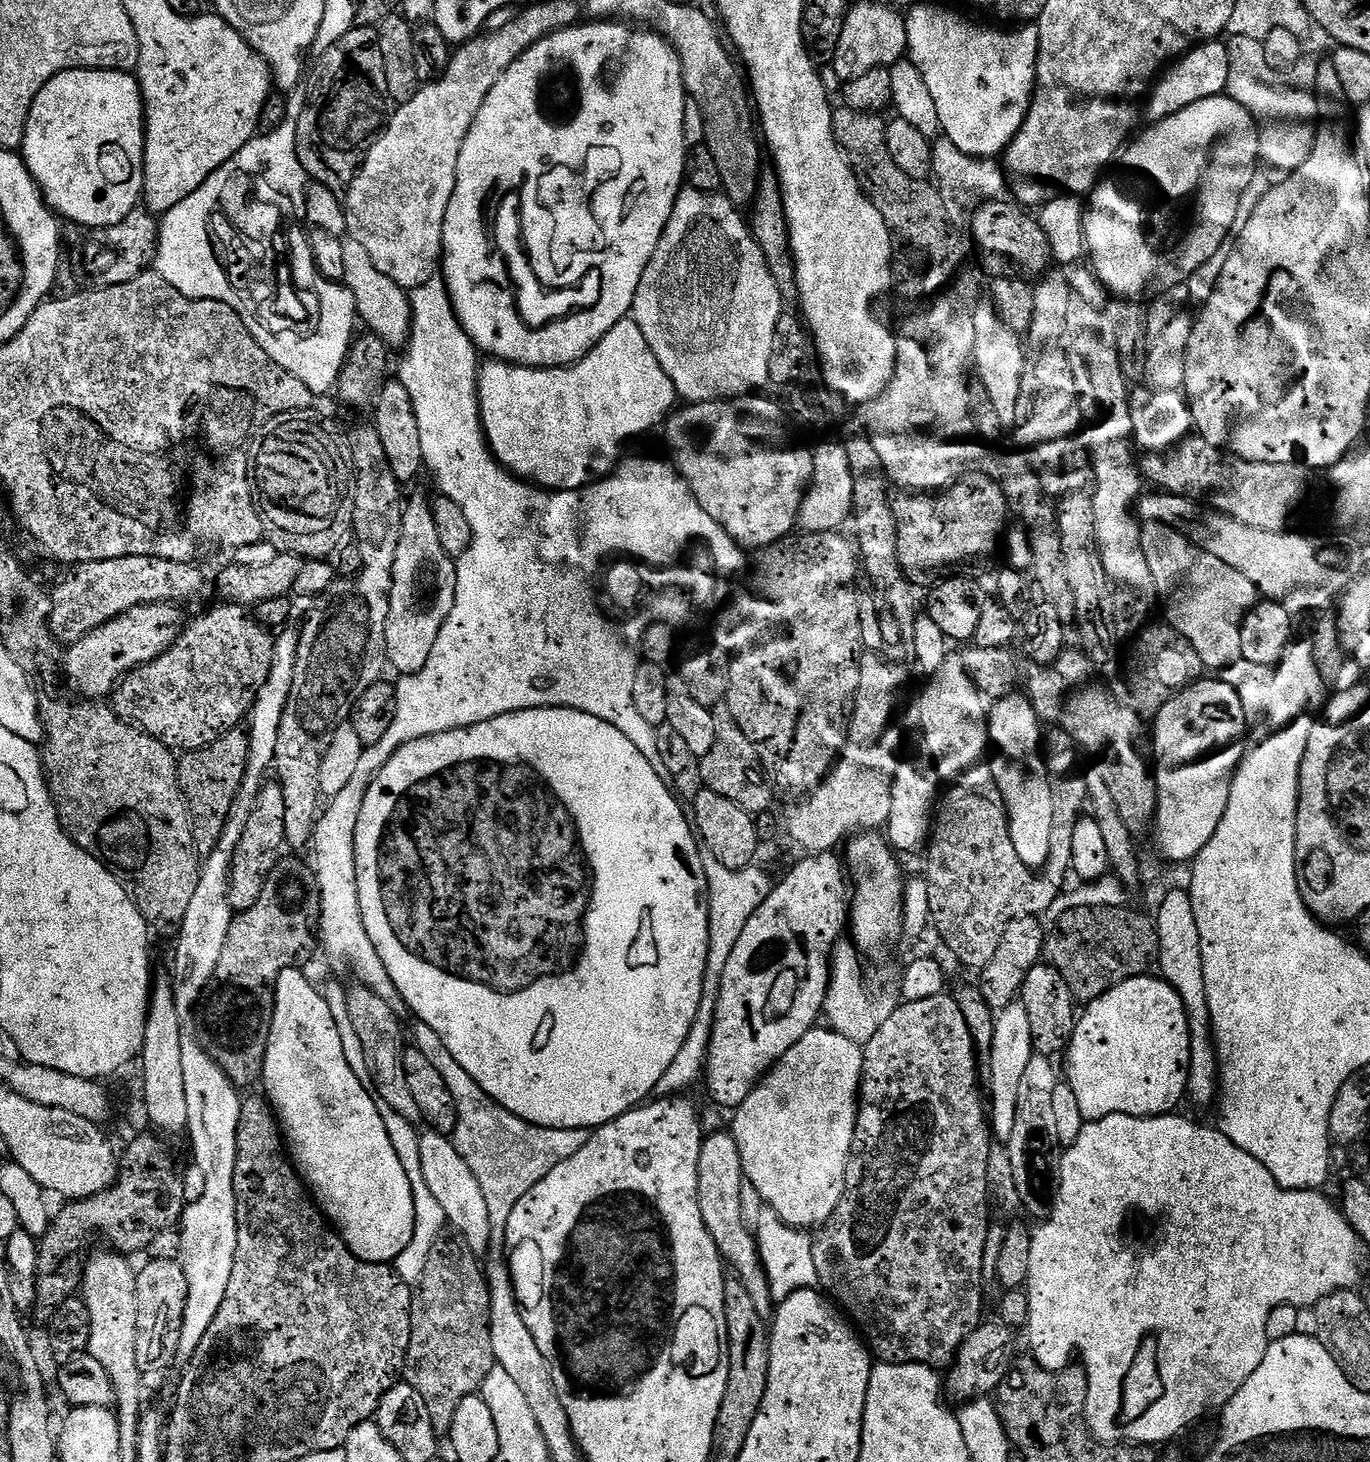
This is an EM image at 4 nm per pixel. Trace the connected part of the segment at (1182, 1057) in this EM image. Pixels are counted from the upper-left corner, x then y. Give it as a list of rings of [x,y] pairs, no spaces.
[[[1155,975],[1139,976],[1138,978],[1130,978],[1126,982],[1122,982],[1118,986],[1114,986],[1106,994],[1102,994],[1098,999],[1092,1001],[1079,1013],[1076,1029],[1072,1035],[1072,1040],[1068,1044],[1064,1068],[1062,1064],[1063,1079],[1070,1086],[1070,1090],[1074,1094],[1074,1102],[1078,1106],[1078,1110],[1082,1112],[1082,1118],[1085,1122],[1101,1120],[1107,1116],[1114,1114],[1122,1114],[1123,1116],[1166,1116],[1177,1111],[1176,1108],[1180,1104],[1180,1099],[1185,1099],[1188,1091],[1188,1075],[1190,1074],[1190,1024],[1186,1018],[1186,1012],[1182,1006],[1181,999],[1173,989],[1162,978]]]

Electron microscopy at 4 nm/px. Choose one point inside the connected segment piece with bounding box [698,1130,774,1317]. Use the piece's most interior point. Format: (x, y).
(720, 1172)

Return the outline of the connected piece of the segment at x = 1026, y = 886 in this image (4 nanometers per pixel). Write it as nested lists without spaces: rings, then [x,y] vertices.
[[[1053,727],[1049,732],[1052,733],[1049,736],[1047,733],[1046,736],[1049,772],[1047,775],[1050,777],[1054,798],[1054,830],[1050,834],[1050,858],[1044,863],[1039,874],[1026,867],[1022,858],[1018,858],[1018,853],[1014,850],[1014,842],[1010,842],[1007,815],[995,799],[994,801],[987,800],[984,794],[956,786],[953,787],[953,792],[948,792],[945,796],[943,793],[934,812],[934,823],[926,845],[930,924],[933,929],[936,927],[941,942],[966,967],[973,970],[984,968],[990,962],[990,958],[994,958],[998,945],[1002,943],[1002,934],[1006,934],[1006,926],[1010,926],[1010,922],[1027,916],[1039,917],[1040,912],[1046,911],[1055,902],[1064,879],[1072,872],[1074,826],[1078,826],[1088,804],[1088,791],[1083,775],[1075,776],[1072,773],[1076,768],[1076,756],[1078,757],[1076,740],[1069,732],[1061,728]]]

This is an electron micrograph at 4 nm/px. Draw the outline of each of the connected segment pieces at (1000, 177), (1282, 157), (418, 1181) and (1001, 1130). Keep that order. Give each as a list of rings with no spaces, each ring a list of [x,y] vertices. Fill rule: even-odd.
[[[947,138],[937,139],[933,143],[931,179],[942,194],[946,214],[956,226],[960,226],[964,219],[965,223],[970,214],[986,201],[1001,199],[1010,188],[1005,169],[995,159],[966,154]]]
[[[1233,36],[1227,41],[1230,74],[1226,94],[1246,106],[1259,130],[1259,162],[1246,188],[1240,207],[1241,217],[1248,217],[1270,190],[1276,189],[1310,158],[1316,141],[1317,102],[1311,88],[1317,76],[1317,61],[1302,56],[1291,68],[1272,68],[1264,57],[1264,46],[1254,38]]]
[[[384,1110],[380,1117],[386,1126],[386,1134],[390,1136],[390,1146],[394,1146],[394,1154],[398,1154],[398,1162],[402,1162],[402,1170],[406,1170],[406,1178],[410,1178],[410,1190],[414,1194],[414,1238],[410,1246],[394,1262],[396,1273],[410,1285],[417,1285],[422,1278],[426,1268],[426,1258],[430,1254],[432,1244],[441,1235],[440,1232],[446,1228],[446,1221],[442,1214],[442,1206],[430,1194],[430,1188],[426,1186],[426,1180],[422,1178],[422,1160],[420,1158],[421,1133],[416,1132],[417,1125],[402,1119],[398,1114]]]
[[[1019,1002],[1006,1006],[995,1013],[994,1042],[987,1057],[988,1084],[992,1087],[990,1096],[990,1127],[997,1141],[1006,1142],[1010,1134],[1014,1134],[1014,1114],[1018,1110],[1018,1086],[1022,1082],[1022,1074],[1034,1055],[1032,1035],[1030,1034],[1030,1017],[1026,1015],[1026,1006]]]

